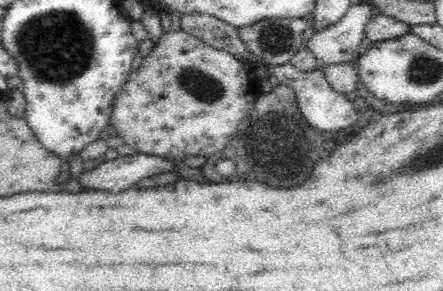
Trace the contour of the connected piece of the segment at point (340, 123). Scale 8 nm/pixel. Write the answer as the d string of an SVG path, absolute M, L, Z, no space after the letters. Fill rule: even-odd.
M289 63L272 66L271 72L277 77L280 84L284 84L296 92L299 111L301 111L301 114L307 119L312 128L320 132L339 133L352 128L354 125L362 124L363 119L359 117L359 109L355 108L353 101L349 100L347 95L335 92L331 88L321 69L304 72L299 71Z

